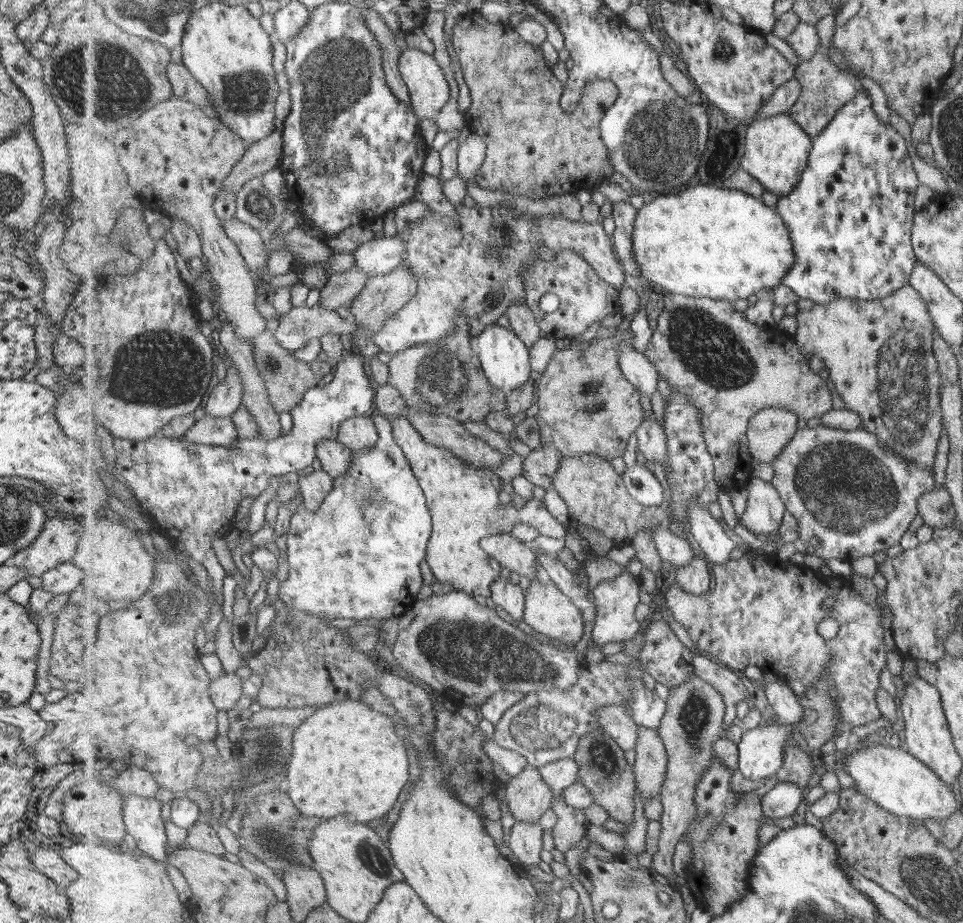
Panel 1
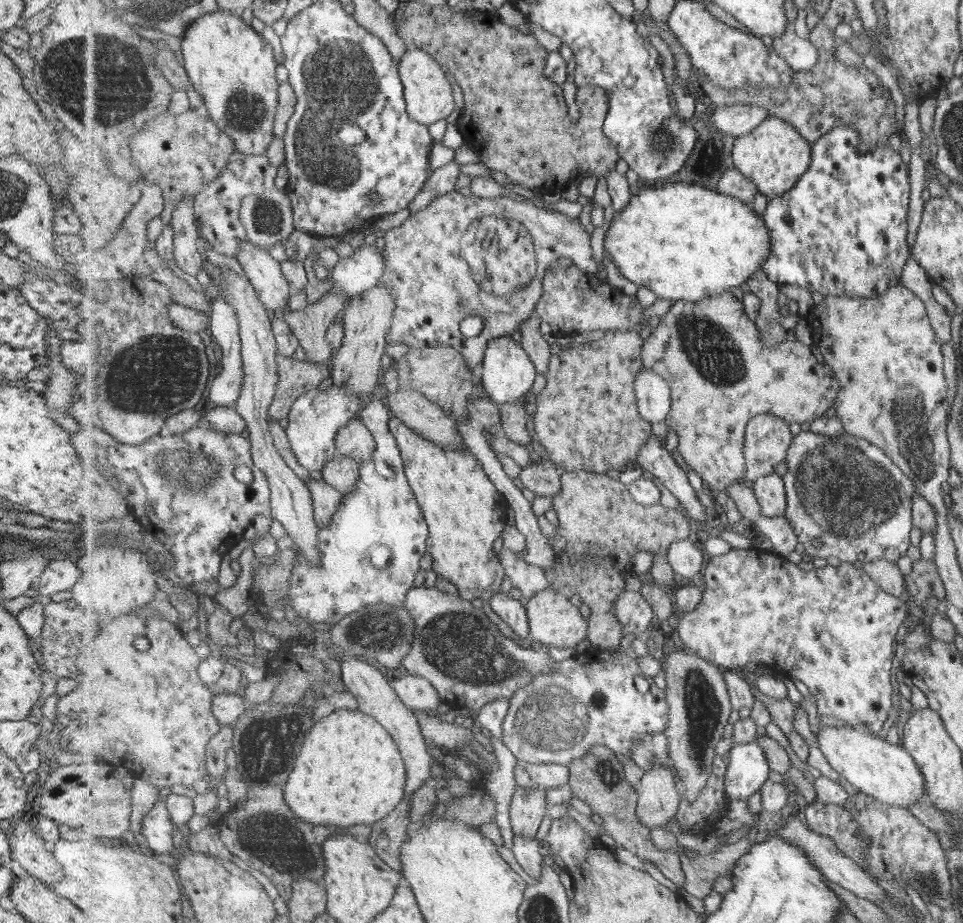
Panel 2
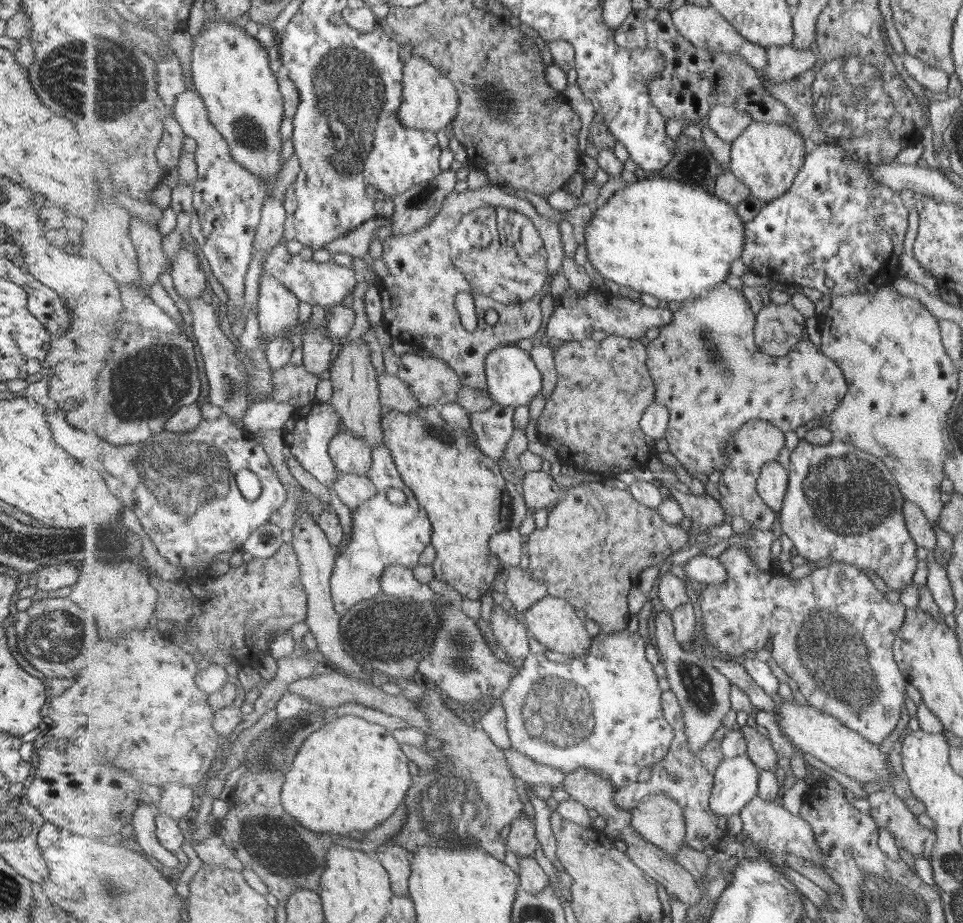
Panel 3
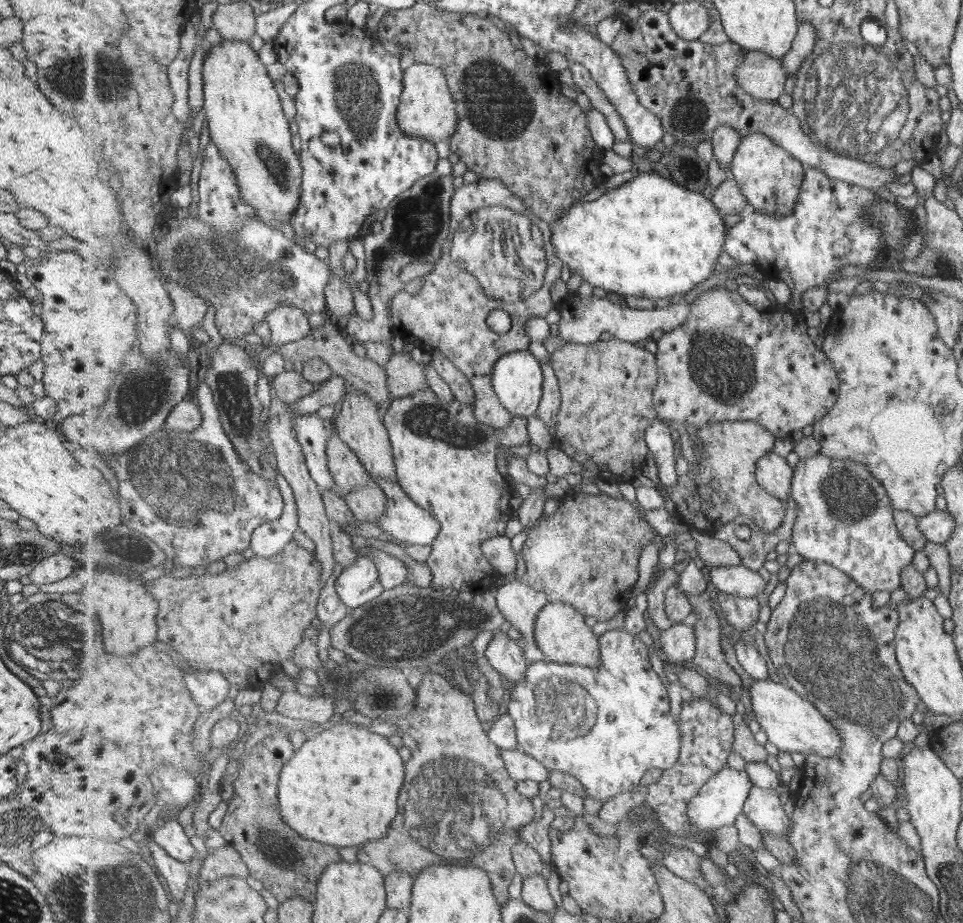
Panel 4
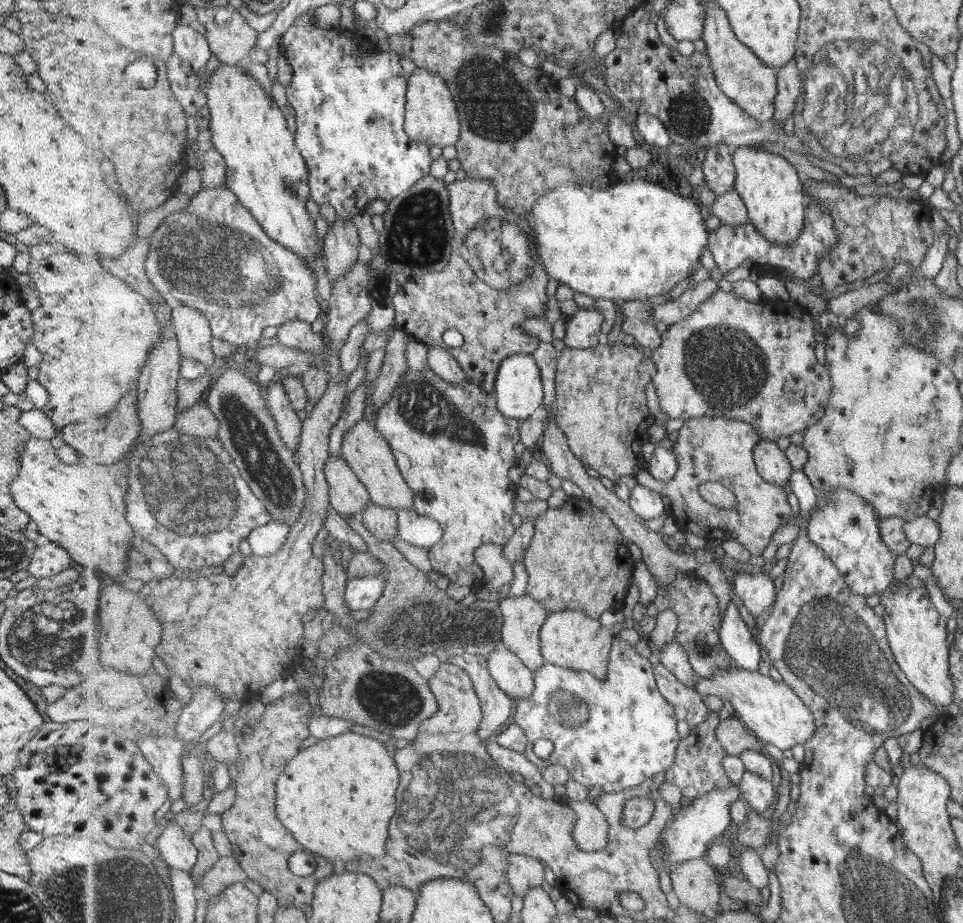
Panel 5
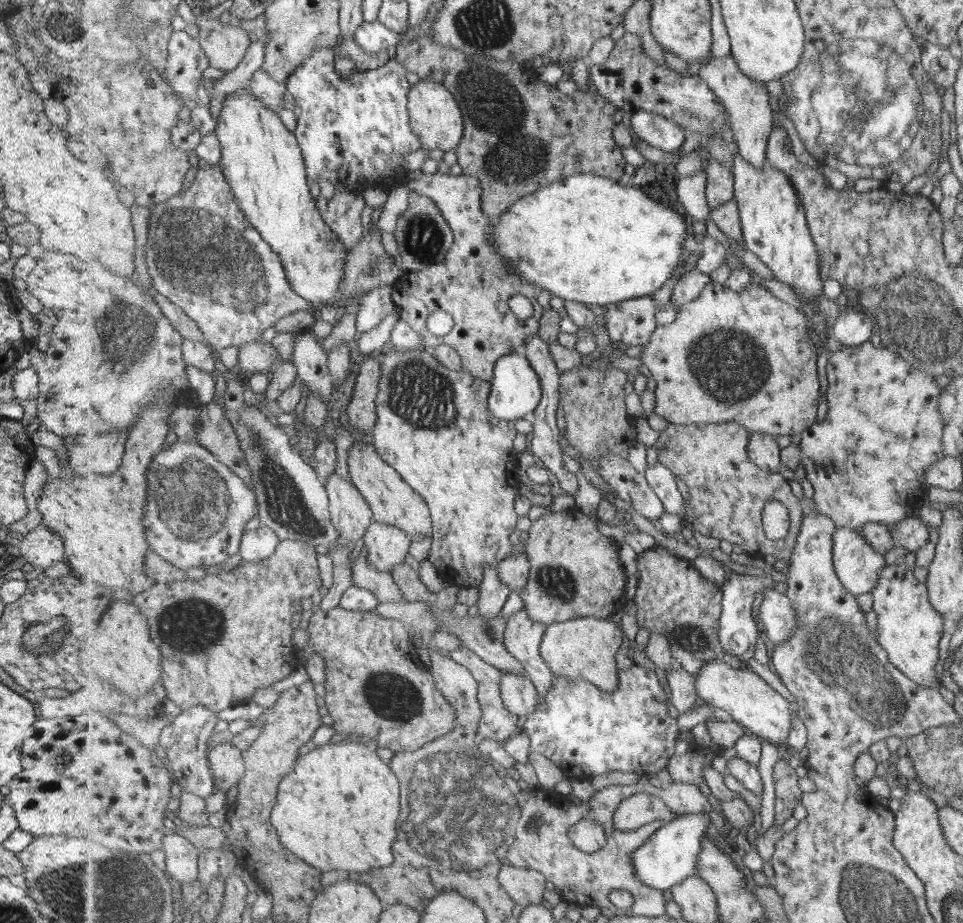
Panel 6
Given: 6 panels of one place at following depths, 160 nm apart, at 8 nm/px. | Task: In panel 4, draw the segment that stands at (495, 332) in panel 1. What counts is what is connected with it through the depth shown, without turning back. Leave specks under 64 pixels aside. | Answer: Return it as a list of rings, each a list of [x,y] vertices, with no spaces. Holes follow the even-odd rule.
[[[530,350],[509,352],[501,356],[493,368],[492,381],[501,402],[516,416],[535,415],[544,395],[542,363]]]

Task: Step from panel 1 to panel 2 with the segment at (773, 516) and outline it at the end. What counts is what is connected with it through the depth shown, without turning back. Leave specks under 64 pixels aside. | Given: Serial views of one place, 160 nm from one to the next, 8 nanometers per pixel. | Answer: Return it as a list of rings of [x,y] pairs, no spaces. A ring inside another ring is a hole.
[[[776,473],[756,478],[752,487],[761,514],[766,517],[785,516],[788,498],[784,478]]]

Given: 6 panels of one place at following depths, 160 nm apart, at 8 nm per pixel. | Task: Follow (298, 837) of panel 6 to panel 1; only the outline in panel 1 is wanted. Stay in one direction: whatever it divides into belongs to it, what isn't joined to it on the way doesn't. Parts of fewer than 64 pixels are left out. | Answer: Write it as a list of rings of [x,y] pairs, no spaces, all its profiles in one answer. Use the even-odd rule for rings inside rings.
[[[347,698],[347,700],[337,700],[336,702],[319,707],[319,710],[317,710],[311,718],[305,720],[305,724],[301,724],[301,726],[297,728],[293,740],[293,748],[293,758],[291,758],[291,764],[289,764],[288,775],[285,778],[283,788],[301,814],[307,817],[317,816],[320,821],[325,820],[325,818],[332,819],[339,815],[350,815],[359,823],[368,823],[371,822],[371,820],[375,820],[375,818],[385,817],[389,812],[394,810],[400,799],[400,793],[409,782],[408,748],[403,744],[403,738],[397,734],[395,722],[393,722],[389,716],[385,716],[385,714],[373,710],[371,706],[367,706],[361,699],[352,700],[351,698]]]

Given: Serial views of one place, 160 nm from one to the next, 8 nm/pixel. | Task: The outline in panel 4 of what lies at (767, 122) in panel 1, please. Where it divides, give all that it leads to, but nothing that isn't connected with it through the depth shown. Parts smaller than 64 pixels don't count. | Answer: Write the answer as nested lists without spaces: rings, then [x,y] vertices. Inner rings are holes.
[[[753,133],[742,138],[730,164],[731,175],[750,202],[750,210],[771,216],[791,216],[806,175],[806,166],[770,136]]]

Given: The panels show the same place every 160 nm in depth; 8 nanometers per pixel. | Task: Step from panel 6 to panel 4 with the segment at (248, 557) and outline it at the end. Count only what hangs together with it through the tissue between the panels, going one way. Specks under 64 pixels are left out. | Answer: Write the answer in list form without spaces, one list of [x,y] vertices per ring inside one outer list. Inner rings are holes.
[[[273,465],[277,478],[275,483],[283,494],[285,500],[284,515],[281,518],[262,524],[252,539],[252,548],[255,554],[261,557],[270,557],[282,551],[286,544],[292,540],[293,534],[300,530],[300,516],[296,504],[296,496],[289,481]]]

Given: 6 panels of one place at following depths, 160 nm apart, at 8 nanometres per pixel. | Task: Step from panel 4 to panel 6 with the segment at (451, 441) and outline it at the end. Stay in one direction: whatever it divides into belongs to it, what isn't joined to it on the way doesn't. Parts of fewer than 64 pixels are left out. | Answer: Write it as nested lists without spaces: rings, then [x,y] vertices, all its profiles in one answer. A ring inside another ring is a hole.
[[[390,346],[383,352],[381,356],[381,382],[378,397],[376,398],[378,421],[373,430],[373,443],[381,456],[393,467],[396,468],[404,477],[406,481],[418,493],[423,495],[423,499],[428,502],[429,509],[431,509],[431,518],[434,528],[434,543],[432,544],[432,551],[430,552],[429,560],[441,562],[445,564],[449,570],[453,570],[453,576],[457,574],[457,578],[461,578],[463,586],[479,586],[484,579],[484,568],[487,565],[495,565],[505,560],[515,549],[515,544],[511,544],[509,536],[514,534],[517,530],[517,512],[515,512],[515,500],[520,495],[520,481],[517,476],[519,465],[513,456],[513,440],[517,436],[517,430],[513,425],[513,421],[501,420],[497,418],[488,407],[488,400],[492,394],[492,381],[486,381],[474,374],[461,371],[453,371],[441,362],[437,361],[432,347],[424,348],[423,351],[401,351],[400,348]]]

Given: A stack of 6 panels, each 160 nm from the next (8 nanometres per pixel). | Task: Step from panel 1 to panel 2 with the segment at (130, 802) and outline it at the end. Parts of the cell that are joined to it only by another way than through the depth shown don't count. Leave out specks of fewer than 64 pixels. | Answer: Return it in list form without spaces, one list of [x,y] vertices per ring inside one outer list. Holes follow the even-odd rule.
[[[167,798],[157,801],[150,813],[142,822],[144,843],[155,853],[170,853],[175,851],[173,832],[177,826],[171,818]]]

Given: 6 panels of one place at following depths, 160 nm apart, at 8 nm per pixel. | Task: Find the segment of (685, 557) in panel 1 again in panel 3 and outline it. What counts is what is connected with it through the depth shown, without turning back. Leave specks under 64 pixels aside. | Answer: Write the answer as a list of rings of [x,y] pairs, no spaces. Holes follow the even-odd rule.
[[[695,555],[684,564],[682,577],[699,586],[706,586],[723,584],[729,575],[718,557]]]

